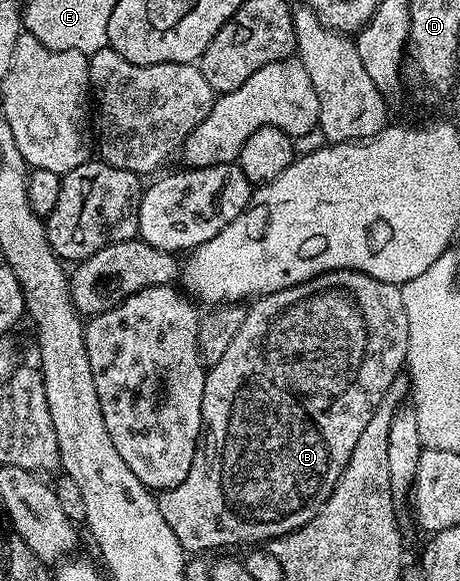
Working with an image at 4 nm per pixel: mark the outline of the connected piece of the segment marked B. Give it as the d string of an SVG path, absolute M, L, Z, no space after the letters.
M343 268L337 272L323 272L307 284L296 284L281 292L269 292L257 299L251 305L252 309L247 309L242 330L234 334L234 342L230 342L226 354L222 354L222 358L218 358L218 362L207 369L204 378L202 455L196 455L190 474L186 474L182 483L176 488L161 491L158 496L162 518L166 518L166 526L174 530L174 538L178 538L185 553L208 554L204 552L223 546L224 540L220 536L200 536L207 528L221 528L240 540L267 542L277 536L285 536L288 532L297 532L302 525L310 522L310 518L314 518L326 498L330 498L342 470L350 462L350 454L354 454L354 446L358 443L358 438L362 438L366 422L370 422L386 390L390 390L394 378L401 375L405 367L410 339L410 308L408 304L404 305L404 296L400 292L403 291L395 284Z

